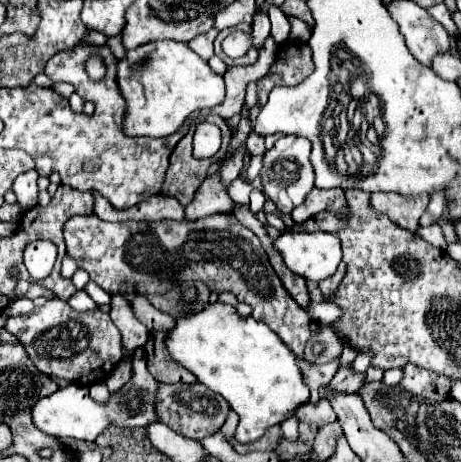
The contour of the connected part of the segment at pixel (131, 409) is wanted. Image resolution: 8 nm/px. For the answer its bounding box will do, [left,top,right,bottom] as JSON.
[33,349,157,441]

